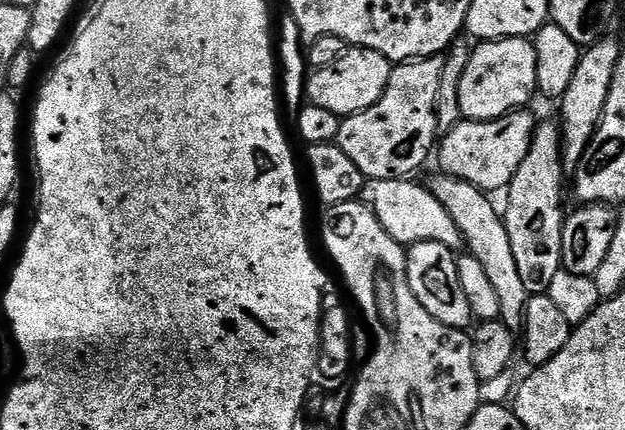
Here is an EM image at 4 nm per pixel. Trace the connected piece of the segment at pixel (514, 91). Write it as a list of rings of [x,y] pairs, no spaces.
[[[528,38],[490,40],[472,48],[470,66],[462,74],[458,90],[460,114],[466,120],[497,120],[508,112],[523,109],[537,95],[535,46]]]

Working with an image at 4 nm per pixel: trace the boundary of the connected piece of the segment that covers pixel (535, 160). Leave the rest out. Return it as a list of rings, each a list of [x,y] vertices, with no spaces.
[[[537,123],[536,130],[532,133],[530,150],[508,183],[508,205],[503,205],[502,208],[506,234],[510,234],[510,247],[514,250],[514,259],[529,296],[547,294],[554,276],[562,269],[562,230],[566,219],[563,188],[566,169],[562,159],[562,132],[553,124]]]

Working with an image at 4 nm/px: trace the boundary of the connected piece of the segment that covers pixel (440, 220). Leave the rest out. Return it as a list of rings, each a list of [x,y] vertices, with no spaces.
[[[411,179],[368,180],[364,185],[362,203],[382,222],[382,230],[400,244],[411,246],[418,242],[438,242],[453,250],[461,247],[462,241],[454,218],[446,214],[442,202],[429,194],[423,183],[411,184]]]

